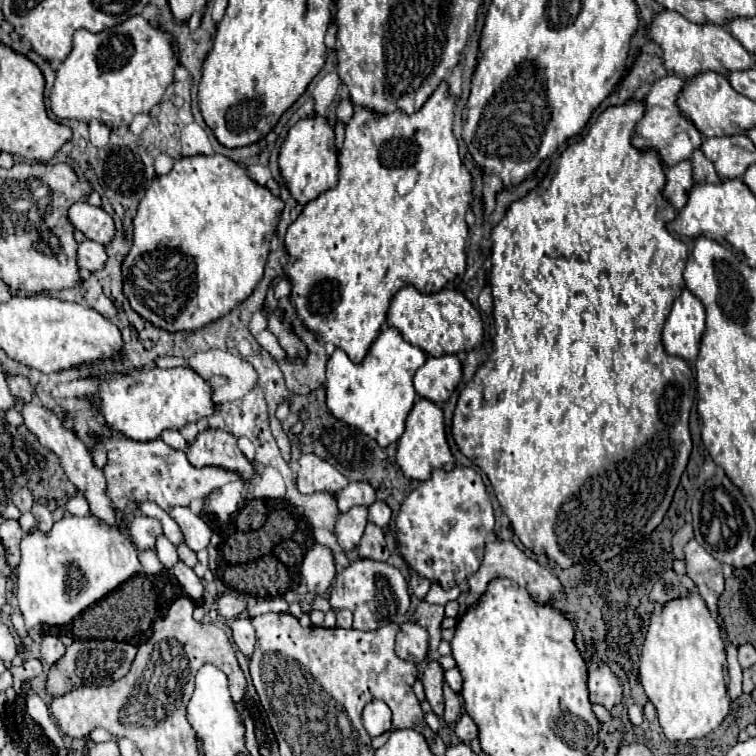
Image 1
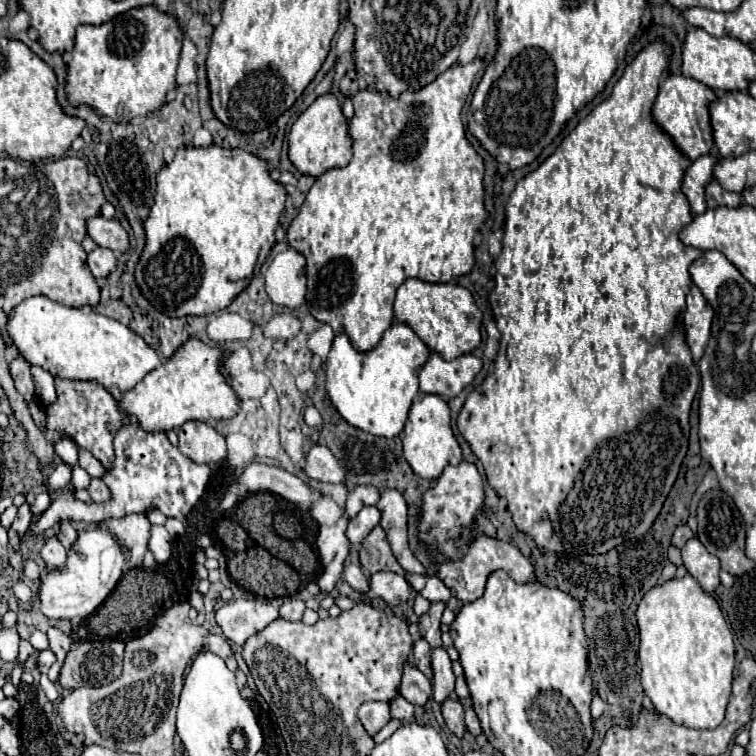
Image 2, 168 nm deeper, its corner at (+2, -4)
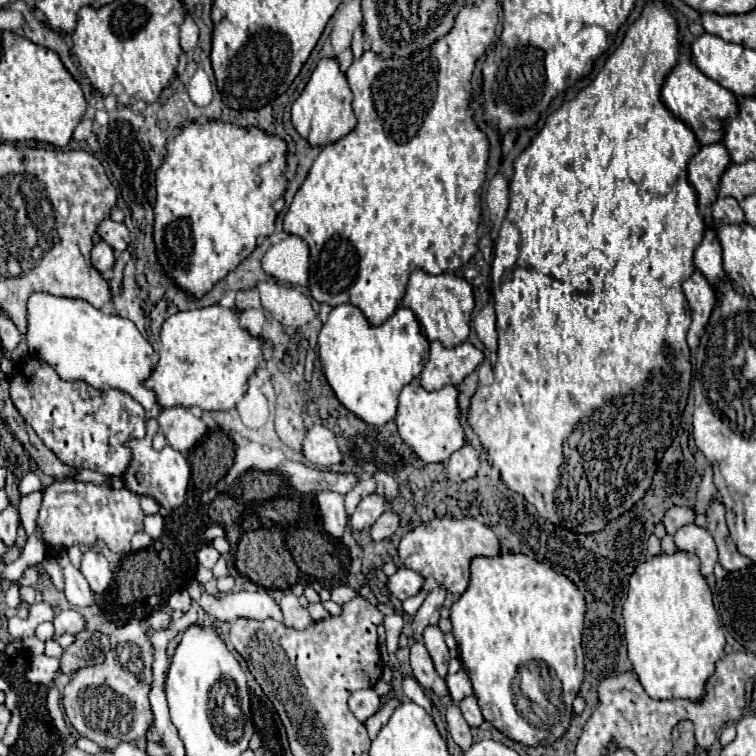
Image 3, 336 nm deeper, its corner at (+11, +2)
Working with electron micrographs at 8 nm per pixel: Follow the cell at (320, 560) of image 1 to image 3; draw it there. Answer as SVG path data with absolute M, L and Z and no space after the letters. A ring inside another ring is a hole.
M320 492L316 496L320 514L322 514L322 528L332 538L342 538L342 532L348 522L348 514L344 510L344 496L336 492Z

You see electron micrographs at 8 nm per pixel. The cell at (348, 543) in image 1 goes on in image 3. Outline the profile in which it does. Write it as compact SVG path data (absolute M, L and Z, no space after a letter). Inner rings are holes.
M378 494L366 496L358 504L356 512L348 518L350 530L366 530L366 528L370 528L384 510L386 510L386 500L382 496L378 496Z

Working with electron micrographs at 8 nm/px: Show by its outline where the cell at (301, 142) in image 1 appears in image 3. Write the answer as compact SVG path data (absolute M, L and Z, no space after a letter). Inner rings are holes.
M334 58L320 60L306 88L292 104L292 118L290 118L292 126L310 146L324 146L330 142L338 142L356 126L356 116L352 112L350 102L352 102L352 92L348 88L346 76L338 68L338 62Z

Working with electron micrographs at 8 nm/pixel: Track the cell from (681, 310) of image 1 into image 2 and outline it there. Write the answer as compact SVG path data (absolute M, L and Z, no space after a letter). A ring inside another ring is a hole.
M691 286L687 294L687 310L683 314L685 330L687 330L687 344L693 352L695 364L699 364L705 344L711 334L711 320L713 320L713 310L709 302L705 302L705 296L697 286Z

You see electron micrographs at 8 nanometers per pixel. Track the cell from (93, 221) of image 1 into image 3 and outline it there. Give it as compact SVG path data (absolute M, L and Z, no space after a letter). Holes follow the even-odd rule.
M106 218L106 220L102 220L102 222L98 224L98 236L100 236L106 244L110 244L116 252L126 250L128 242L130 242L128 228L126 228L124 224L120 224L120 222L110 220L110 218Z

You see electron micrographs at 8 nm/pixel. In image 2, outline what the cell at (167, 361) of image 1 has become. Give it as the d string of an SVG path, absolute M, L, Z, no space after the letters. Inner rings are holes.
M33 296L21 302L9 316L7 332L29 364L43 366L57 378L89 380L127 392L145 374L161 366L157 352L125 324L93 310L63 306L45 296Z

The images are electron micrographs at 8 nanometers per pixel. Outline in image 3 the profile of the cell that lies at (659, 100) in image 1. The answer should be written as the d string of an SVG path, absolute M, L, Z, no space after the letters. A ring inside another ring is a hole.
M692 62L676 64L670 70L670 74L664 80L660 98L662 98L664 106L696 134L696 140L700 146L720 142L720 120L724 120L724 116L732 116L732 112L736 112L734 94L728 92L726 88L722 88L720 84L716 84L714 80L710 80L708 76L704 76Z

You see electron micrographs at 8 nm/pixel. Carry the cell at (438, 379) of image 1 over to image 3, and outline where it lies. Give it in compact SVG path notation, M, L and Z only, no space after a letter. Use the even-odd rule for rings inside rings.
M430 342L430 354L420 372L420 384L426 390L440 390L446 384L458 386L476 366L484 360L484 354L470 342L462 342L454 348L444 348L440 342Z

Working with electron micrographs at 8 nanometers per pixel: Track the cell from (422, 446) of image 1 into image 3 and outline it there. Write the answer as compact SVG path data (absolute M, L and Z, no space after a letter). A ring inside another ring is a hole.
M414 378L410 384L402 388L398 414L396 414L396 426L400 432L400 438L416 452L416 456L426 462L442 462L450 458L452 452L464 446L464 432L458 422L458 390L456 386L444 386L436 392L428 392L420 388L418 378Z

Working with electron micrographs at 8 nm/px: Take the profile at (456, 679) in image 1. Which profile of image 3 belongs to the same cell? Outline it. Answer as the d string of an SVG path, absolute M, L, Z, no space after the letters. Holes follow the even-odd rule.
M464 670L452 674L452 676L446 676L446 684L448 684L448 692L452 696L452 700L458 704L464 696L470 696L472 694L472 684L466 676Z

